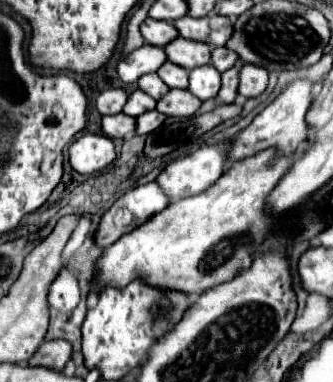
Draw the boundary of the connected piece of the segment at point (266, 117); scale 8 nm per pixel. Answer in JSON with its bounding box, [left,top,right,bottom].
[229,78,313,164]

